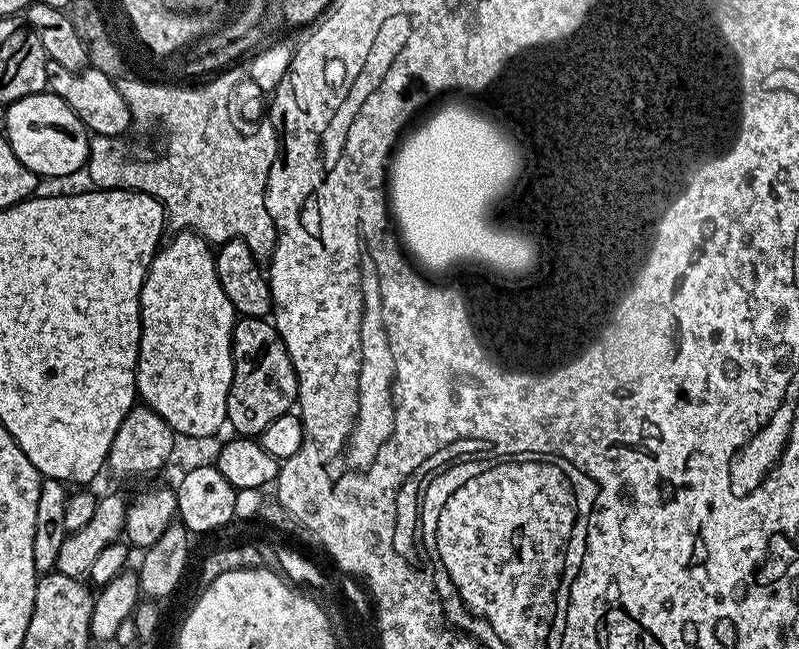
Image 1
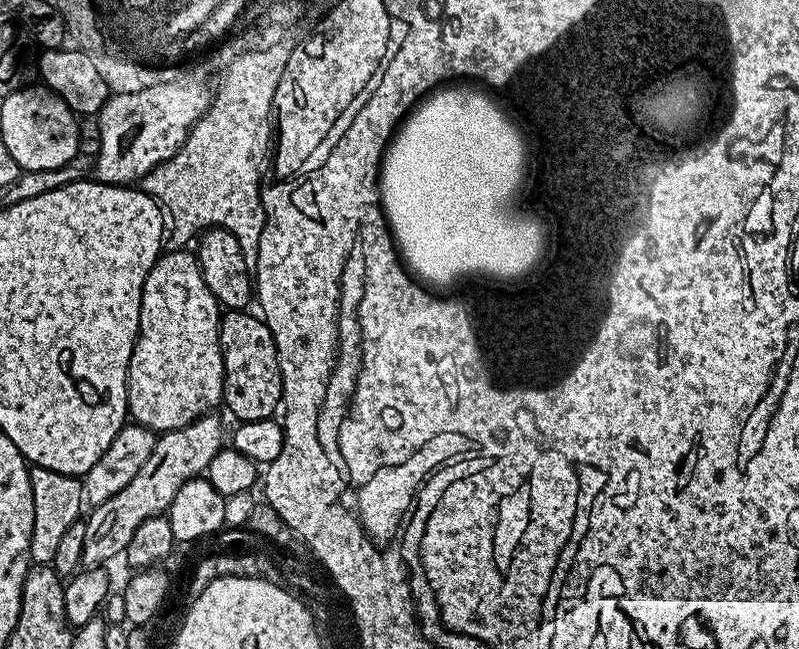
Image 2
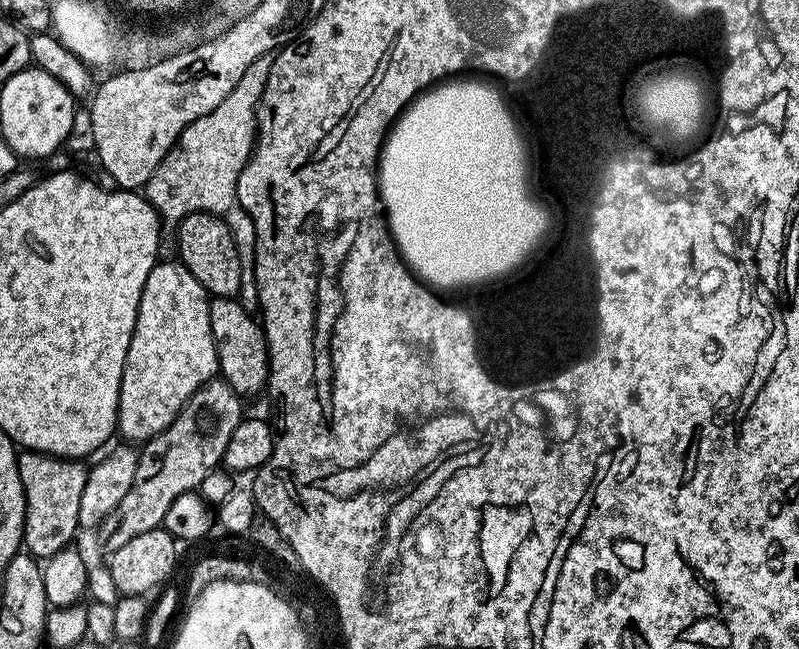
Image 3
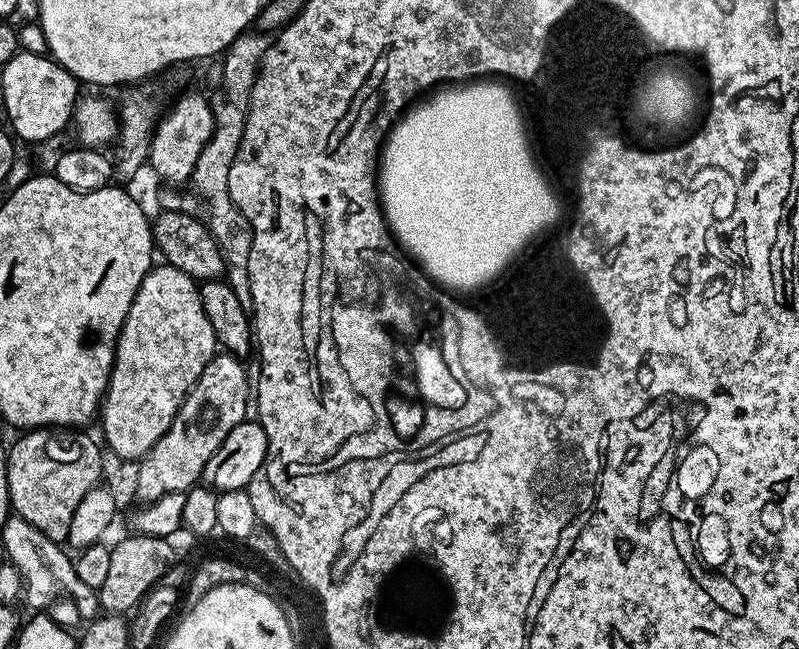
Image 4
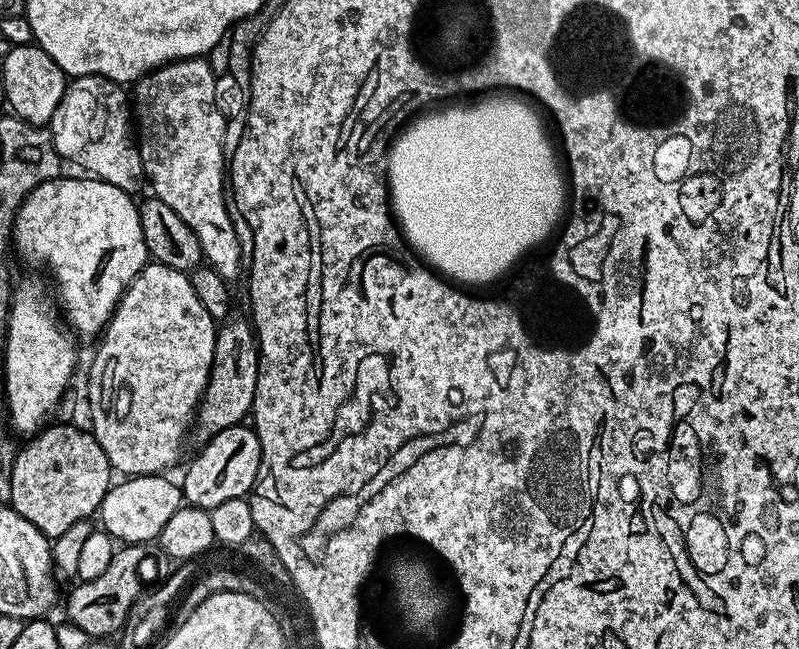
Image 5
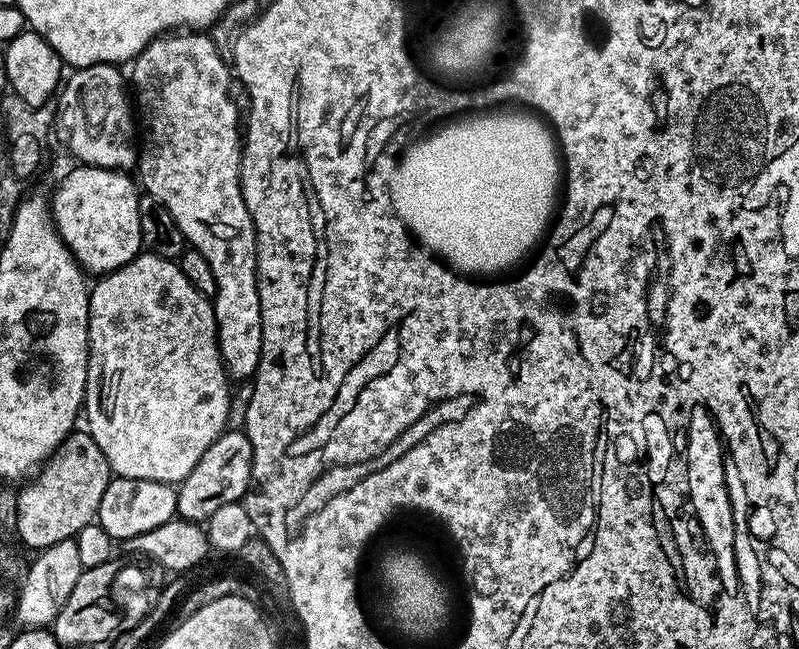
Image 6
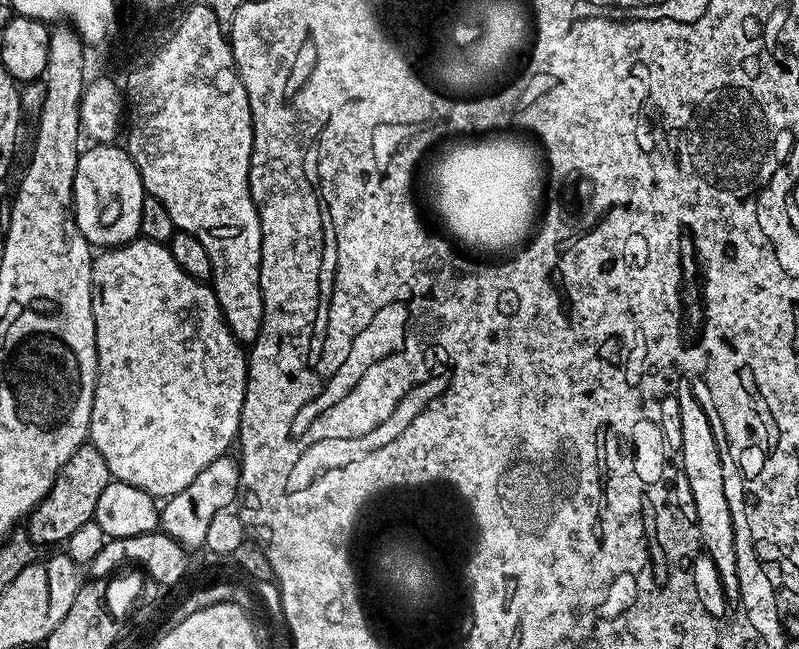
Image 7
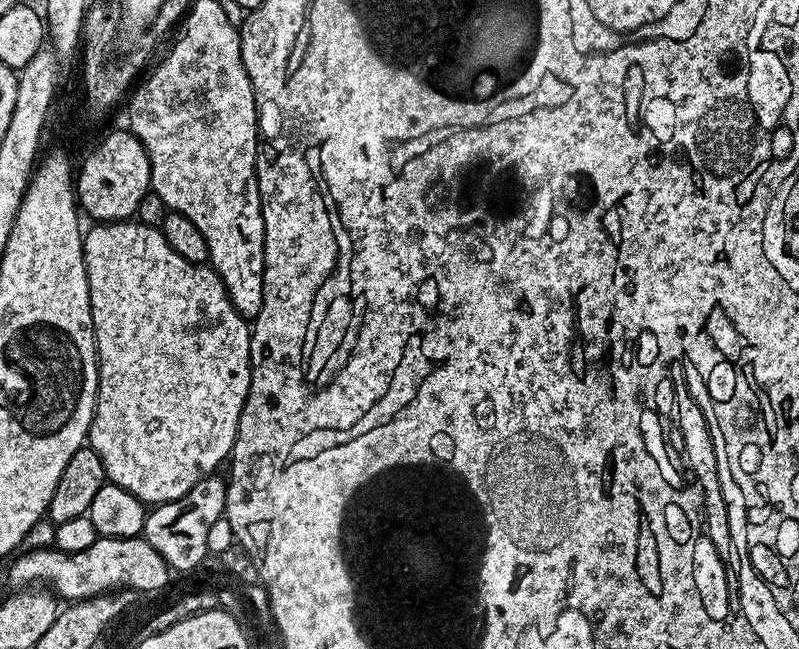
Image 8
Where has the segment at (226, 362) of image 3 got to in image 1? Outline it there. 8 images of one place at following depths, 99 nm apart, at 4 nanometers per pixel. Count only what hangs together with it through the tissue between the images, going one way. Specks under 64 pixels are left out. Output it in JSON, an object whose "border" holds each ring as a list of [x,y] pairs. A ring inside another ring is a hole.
{"border":[[[240,316],[232,331],[232,381],[230,394],[226,402],[228,411],[227,423],[232,424],[233,433],[244,438],[256,438],[260,433],[282,414],[293,411],[298,400],[298,378],[294,370],[294,362],[290,362],[290,354],[286,350],[286,342],[278,334],[275,323],[258,316]]]}

